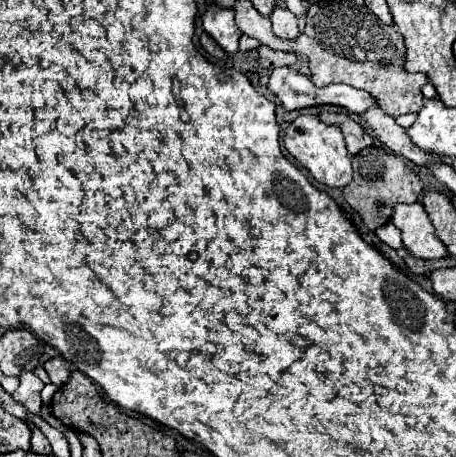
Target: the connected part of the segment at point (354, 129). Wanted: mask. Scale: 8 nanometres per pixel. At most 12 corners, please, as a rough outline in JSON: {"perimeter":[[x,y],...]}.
{"perimeter":[[321,112],[319,120],[337,124],[347,150],[359,154],[373,138],[349,114]]}

